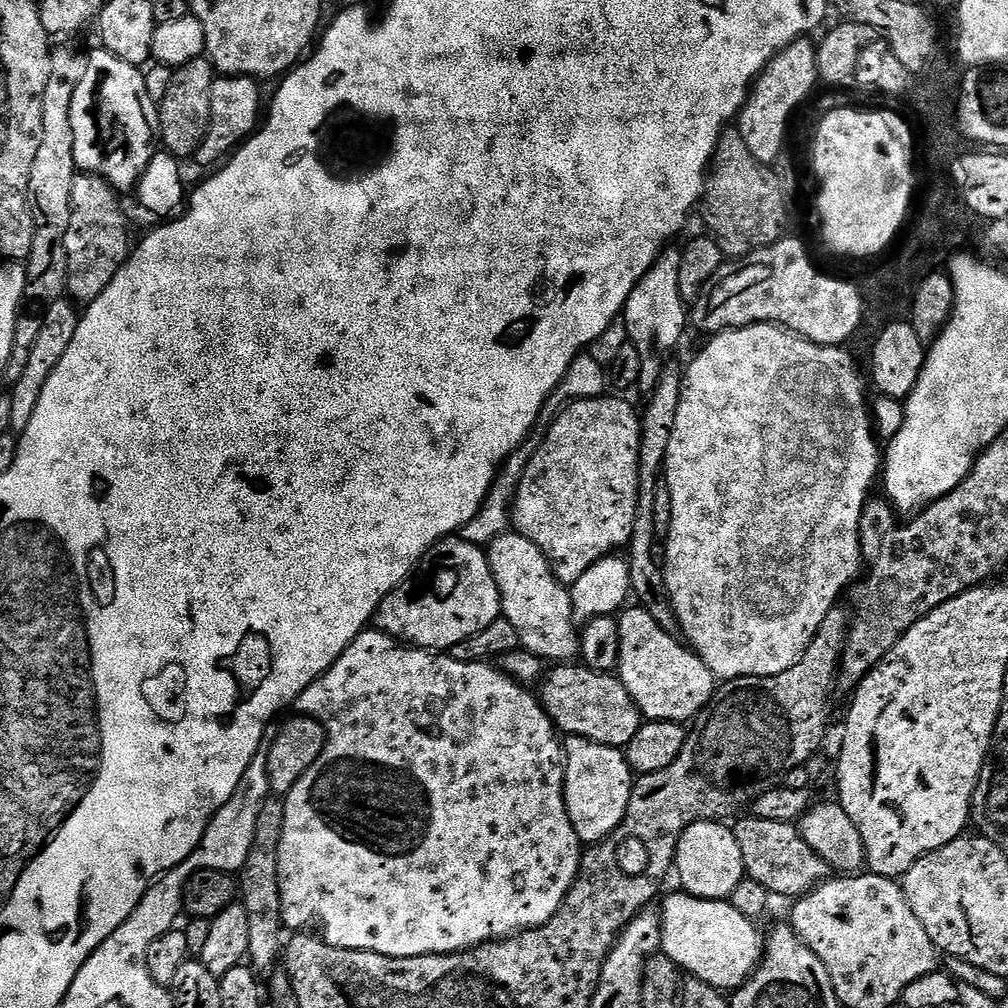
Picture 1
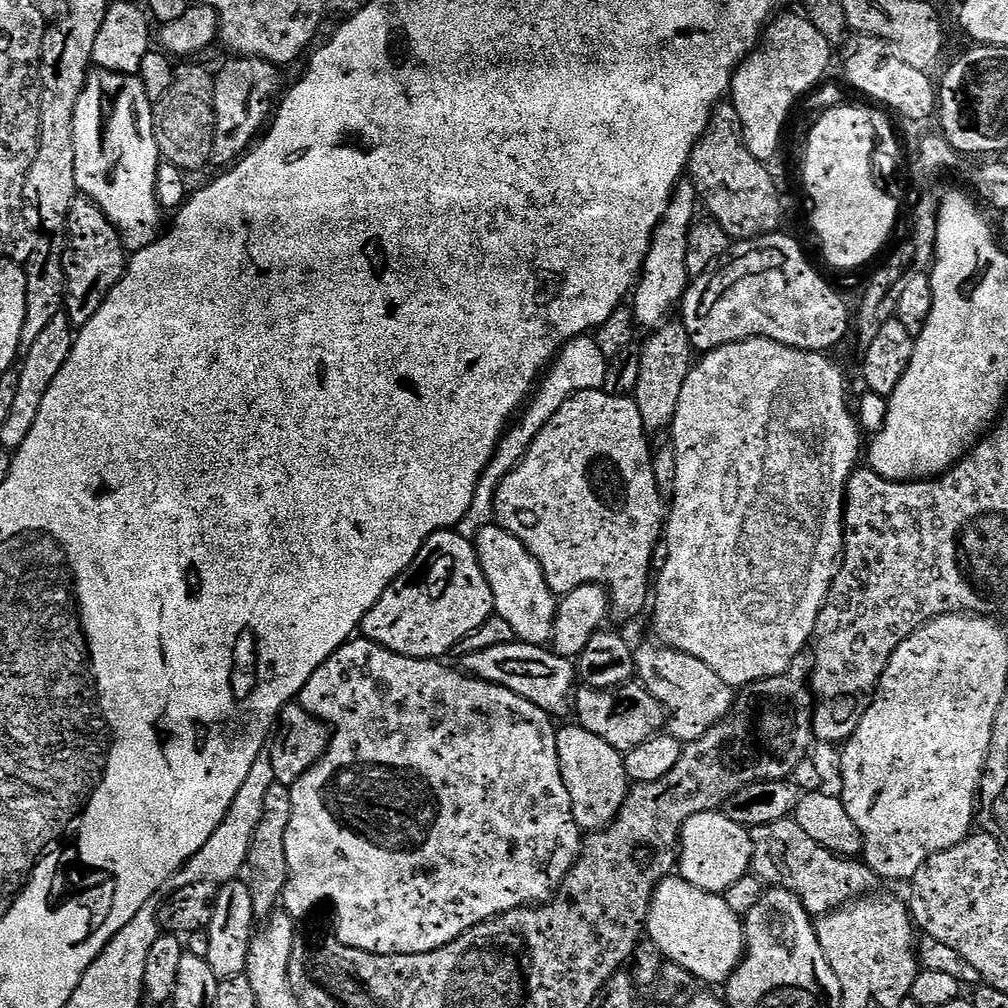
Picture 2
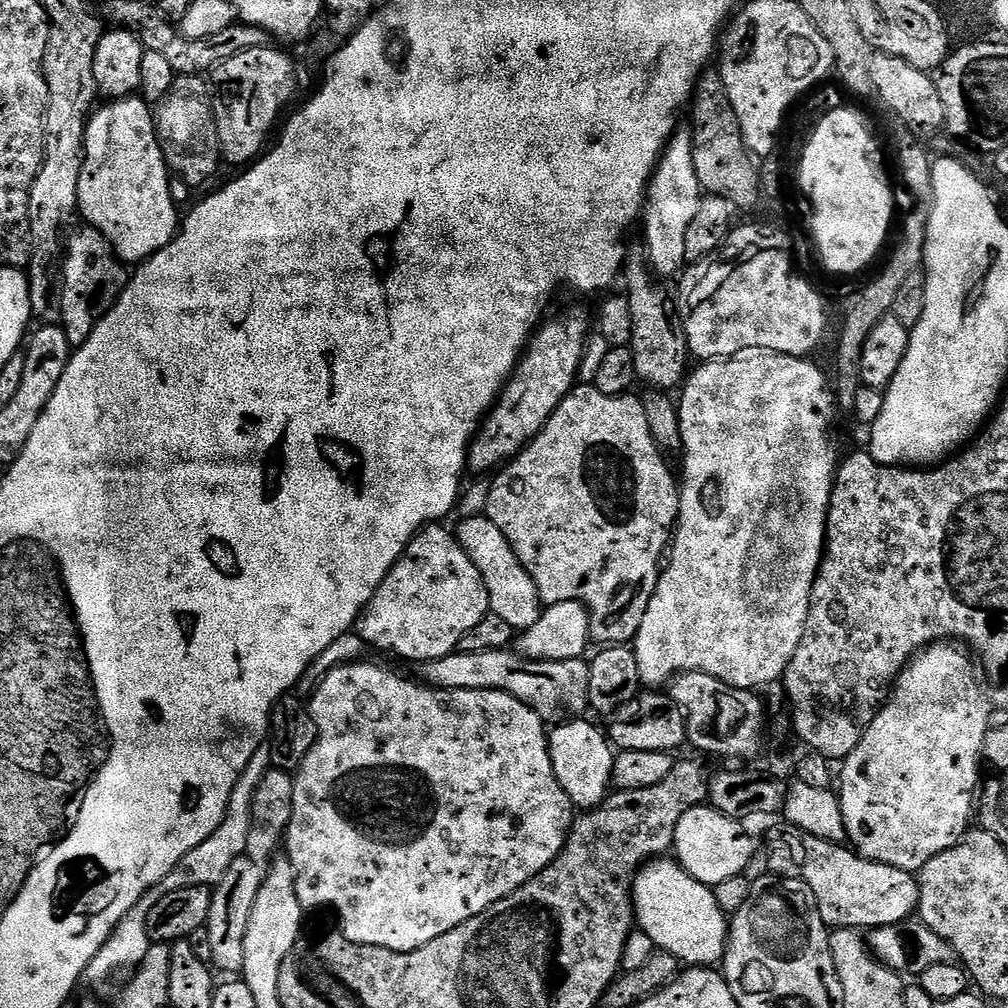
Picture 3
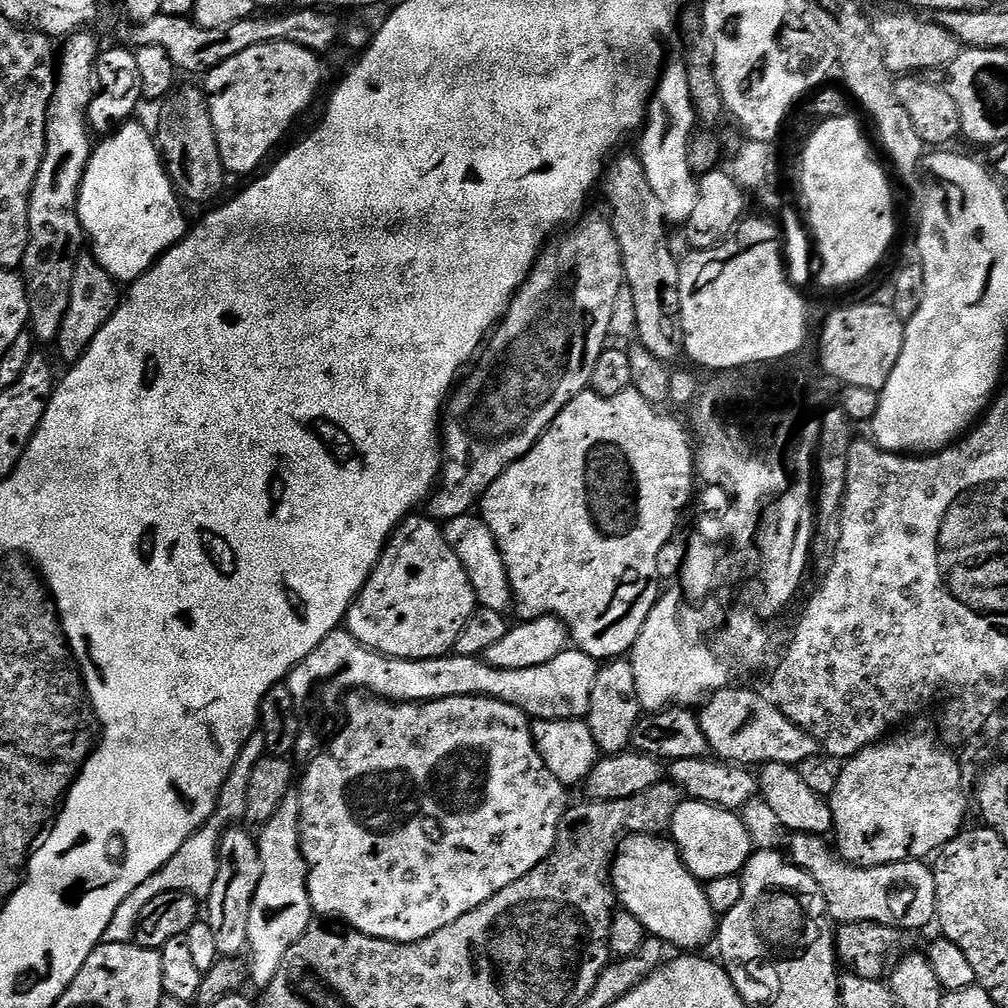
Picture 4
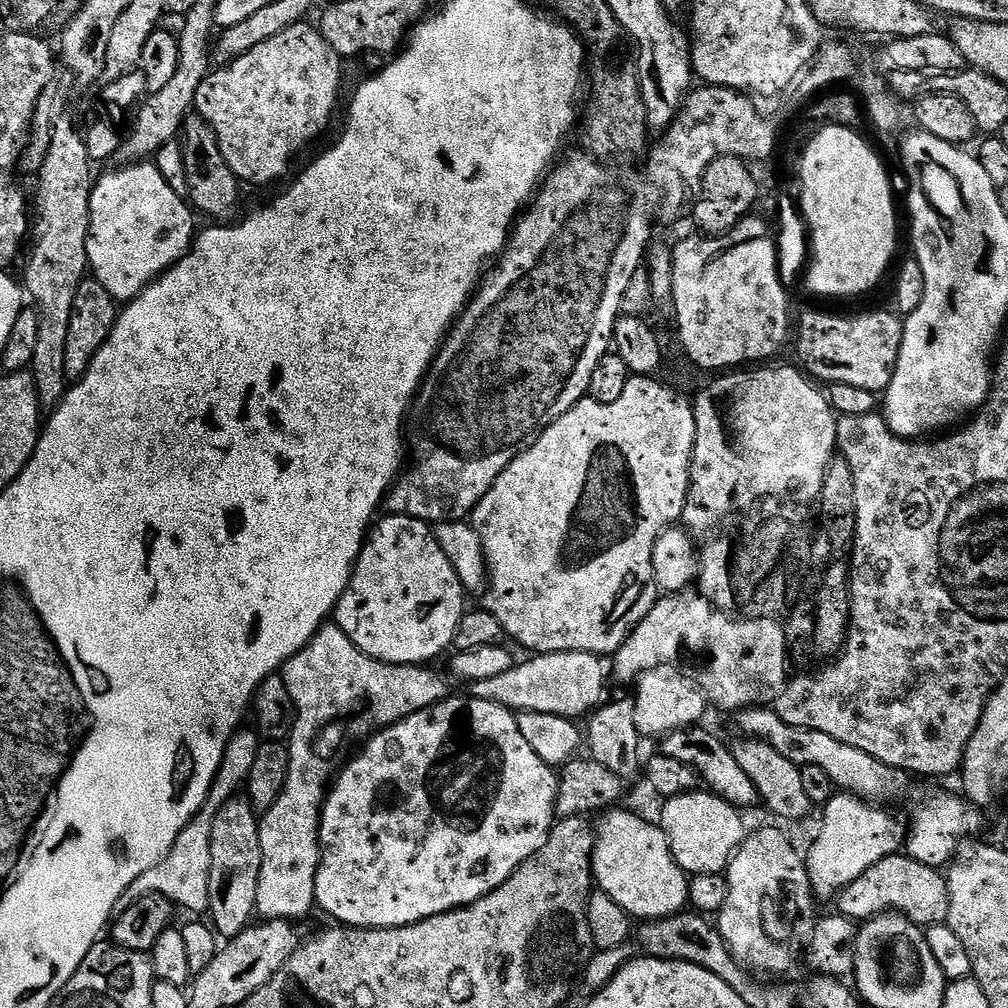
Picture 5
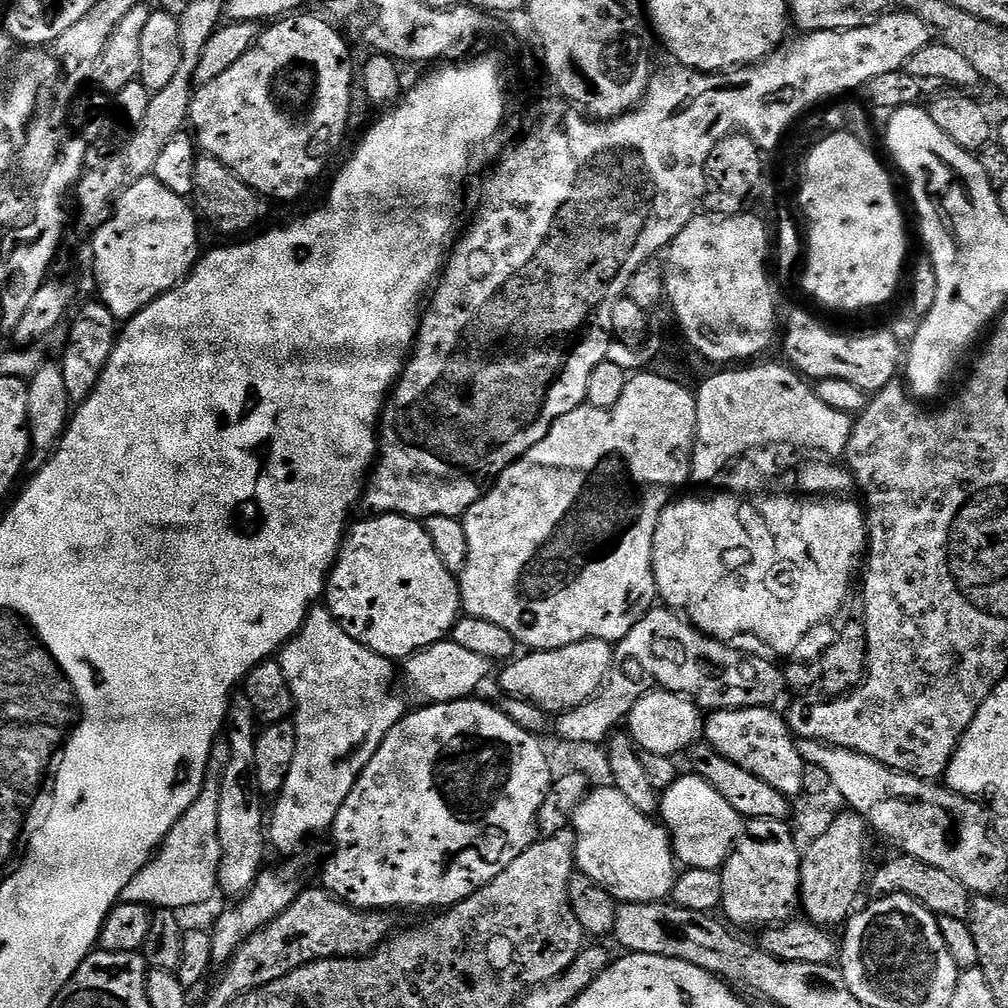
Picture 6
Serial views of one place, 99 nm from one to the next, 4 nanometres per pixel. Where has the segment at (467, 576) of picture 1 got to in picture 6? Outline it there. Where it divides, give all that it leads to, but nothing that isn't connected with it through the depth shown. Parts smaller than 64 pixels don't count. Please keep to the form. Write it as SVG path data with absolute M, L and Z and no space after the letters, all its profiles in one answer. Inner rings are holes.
M372 514L367 518L369 520L360 520L357 524L355 521L349 527L344 537L344 543L340 545L340 552L336 555L336 565L328 576L326 607L332 617L342 626L342 630L346 630L346 634L350 634L350 638L354 638L354 642L362 642L362 646L366 646L370 651L377 652L378 655L384 656L390 661L403 662L413 656L415 652L434 646L440 640L449 639L453 626L462 615L460 585L457 577L442 562L442 558L438 558L438 550L434 550L434 542L430 542L430 534L421 521L414 520L410 516L393 516L391 514Z

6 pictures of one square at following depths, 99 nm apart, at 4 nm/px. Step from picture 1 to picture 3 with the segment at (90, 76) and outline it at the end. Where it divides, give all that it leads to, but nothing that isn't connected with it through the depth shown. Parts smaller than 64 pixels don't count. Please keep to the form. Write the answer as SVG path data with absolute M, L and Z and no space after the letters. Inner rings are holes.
M116 98L105 104L108 104L105 108L97 107L93 111L84 130L84 165L78 182L78 212L111 242L112 249L121 260L143 262L176 238L178 205L171 198L168 164L156 137L156 121L148 101L143 98Z

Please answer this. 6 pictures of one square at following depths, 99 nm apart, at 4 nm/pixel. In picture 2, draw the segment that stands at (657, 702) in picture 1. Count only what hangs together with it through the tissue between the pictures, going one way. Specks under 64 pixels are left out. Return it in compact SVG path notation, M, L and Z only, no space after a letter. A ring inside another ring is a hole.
M663 642L644 644L635 649L636 676L649 694L658 698L661 706L670 713L670 732L681 742L702 738L725 716L733 711L734 690L706 662L685 652L669 648Z

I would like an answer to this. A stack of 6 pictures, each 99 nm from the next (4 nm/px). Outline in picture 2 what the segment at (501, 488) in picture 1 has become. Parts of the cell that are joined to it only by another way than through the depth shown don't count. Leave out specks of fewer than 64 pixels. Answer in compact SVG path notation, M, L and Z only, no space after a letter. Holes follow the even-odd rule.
M595 335L576 336L573 340L565 342L560 353L556 355L556 359L543 373L534 395L527 401L526 407L519 417L520 424L513 423L501 436L500 445L490 458L490 462L474 490L474 502L470 502L470 510L466 510L466 514L462 514L462 518L456 523L454 531L459 536L475 541L478 530L493 523L496 514L494 510L496 491L498 486L502 486L506 474L510 474L519 466L524 455L530 450L534 438L538 438L538 434L542 434L542 426L546 426L546 422L550 422L550 418L554 418L554 414L558 414L558 410L562 410L562 406L566 406L566 402L571 396L577 396L579 392L595 392L603 389L609 359L609 356L602 354Z

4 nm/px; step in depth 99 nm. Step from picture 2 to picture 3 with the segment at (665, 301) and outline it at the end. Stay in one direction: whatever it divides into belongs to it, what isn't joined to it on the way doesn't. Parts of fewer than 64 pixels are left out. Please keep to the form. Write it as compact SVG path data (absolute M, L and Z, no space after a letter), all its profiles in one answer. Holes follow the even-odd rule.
M677 130L665 146L660 161L656 163L656 170L648 181L642 213L643 247L646 249L646 259L657 277L676 276L686 268L686 233L690 231L690 222L694 222L694 214L698 214L701 199L698 170L694 170L692 133L688 130Z

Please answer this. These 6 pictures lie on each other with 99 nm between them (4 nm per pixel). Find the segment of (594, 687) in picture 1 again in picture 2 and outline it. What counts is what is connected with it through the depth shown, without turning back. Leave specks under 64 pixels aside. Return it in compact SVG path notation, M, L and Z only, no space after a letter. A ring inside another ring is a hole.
M629 682L618 688L603 690L581 687L574 696L575 712L575 719L580 727L598 734L602 742L610 742L610 746L614 746L614 750L621 754L634 750L634 746L642 746L642 742L663 733L666 728L666 709L639 682Z

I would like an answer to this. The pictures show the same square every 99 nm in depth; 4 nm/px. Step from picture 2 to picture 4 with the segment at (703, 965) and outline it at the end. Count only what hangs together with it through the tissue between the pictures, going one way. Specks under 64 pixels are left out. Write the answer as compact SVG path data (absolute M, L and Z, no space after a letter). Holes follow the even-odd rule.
M629 835L616 849L612 862L612 891L616 893L619 907L634 914L634 918L642 922L647 935L657 936L665 945L672 947L673 944L674 947L680 948L676 950L700 950L718 931L718 917L710 910L710 902L706 902L704 884L692 875L671 839Z

